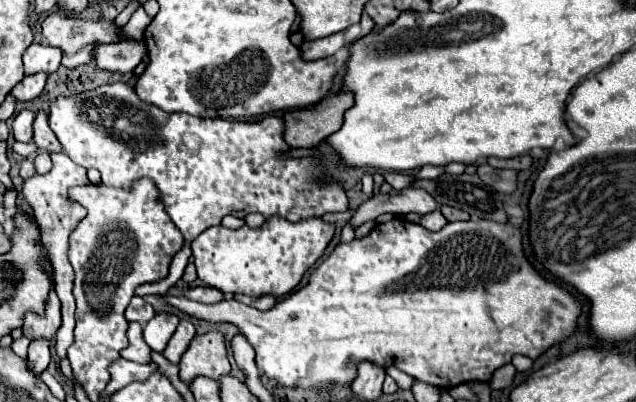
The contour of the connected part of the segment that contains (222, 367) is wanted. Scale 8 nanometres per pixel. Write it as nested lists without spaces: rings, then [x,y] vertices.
[[[210,330],[202,336],[194,336],[180,360],[180,378],[190,384],[196,376],[218,380],[226,372],[230,372],[230,362],[226,356],[224,334]]]

